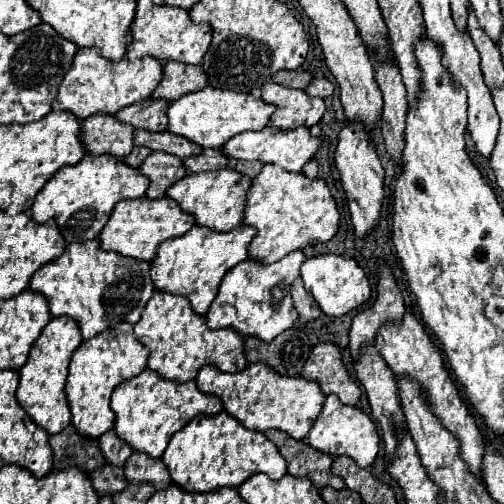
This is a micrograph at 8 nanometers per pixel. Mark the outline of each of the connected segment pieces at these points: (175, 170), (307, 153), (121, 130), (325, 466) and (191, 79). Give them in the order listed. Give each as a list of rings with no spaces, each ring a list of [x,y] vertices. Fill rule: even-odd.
[[[150,153],[138,171],[150,179],[150,187],[146,191],[148,199],[158,199],[164,197],[166,189],[174,185],[178,179],[186,175],[186,169],[178,157],[164,155],[164,153]]]
[[[270,125],[260,129],[260,131],[246,131],[240,133],[232,139],[228,139],[222,145],[222,153],[226,157],[234,157],[234,159],[246,159],[246,161],[262,161],[262,163],[272,163],[278,165],[286,171],[292,173],[300,173],[300,169],[314,157],[314,153],[320,147],[320,139],[310,135],[310,129],[298,127],[294,131],[280,131],[280,129],[272,129]]]
[[[114,115],[88,117],[80,125],[80,141],[90,155],[112,155],[114,159],[124,159],[134,143],[134,129],[120,125]]]
[[[270,429],[264,433],[280,451],[280,455],[288,463],[288,475],[292,477],[308,477],[316,489],[332,487],[332,489],[344,489],[344,481],[340,477],[332,475],[332,457],[328,453],[320,453],[306,445],[306,441],[292,441],[286,433],[280,433],[276,429]]]
[[[166,61],[162,65],[162,81],[152,93],[152,99],[174,101],[186,93],[200,91],[208,85],[208,77],[200,65],[180,65],[178,61]]]

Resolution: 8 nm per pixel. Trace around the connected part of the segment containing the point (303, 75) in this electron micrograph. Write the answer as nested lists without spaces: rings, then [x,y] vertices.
[[[302,69],[292,71],[292,73],[280,71],[280,73],[274,73],[272,81],[278,83],[278,85],[284,85],[284,87],[292,87],[292,89],[302,89],[304,91],[306,85],[312,81],[312,75],[308,71],[302,71]]]

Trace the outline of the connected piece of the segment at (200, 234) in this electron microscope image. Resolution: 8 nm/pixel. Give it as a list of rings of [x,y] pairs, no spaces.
[[[196,225],[184,237],[162,241],[150,265],[150,277],[152,277],[154,289],[186,297],[192,309],[204,317],[218,293],[222,277],[234,265],[248,259],[248,245],[252,237],[254,237],[254,229],[246,225],[240,225],[238,229],[232,229],[228,233],[216,233]]]

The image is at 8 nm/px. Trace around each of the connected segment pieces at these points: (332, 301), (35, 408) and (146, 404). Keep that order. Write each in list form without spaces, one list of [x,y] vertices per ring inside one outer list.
[[[334,253],[310,257],[300,267],[300,275],[304,281],[304,289],[314,295],[322,313],[326,313],[330,317],[342,317],[350,311],[362,307],[370,299],[370,281],[354,259],[334,255]]]
[[[54,317],[42,329],[42,335],[34,343],[26,365],[20,369],[20,387],[16,399],[20,407],[30,415],[30,419],[38,427],[42,427],[48,435],[56,435],[70,425],[70,409],[64,395],[64,385],[68,377],[70,357],[80,343],[82,337],[80,337],[80,329],[76,329],[76,323],[68,321],[68,317]]]
[[[146,369],[132,381],[124,381],[116,387],[116,391],[112,393],[112,411],[116,415],[116,435],[134,451],[146,453],[152,459],[160,459],[170,437],[178,429],[188,425],[196,415],[218,415],[222,409],[220,399],[200,393],[194,381],[176,383],[162,379],[158,373]]]

